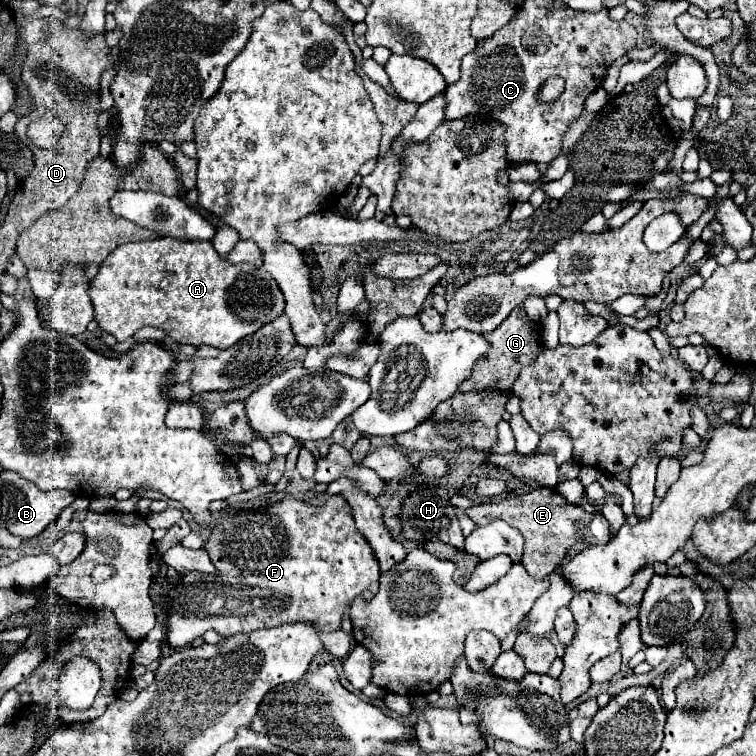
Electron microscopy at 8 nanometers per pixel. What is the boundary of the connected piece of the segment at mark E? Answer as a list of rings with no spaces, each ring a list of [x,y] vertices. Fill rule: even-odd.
[[[538,487],[530,493],[506,497],[500,503],[478,505],[466,511],[476,525],[484,525],[492,519],[504,519],[508,525],[516,527],[524,537],[522,565],[534,579],[548,577],[554,571],[554,567],[562,561],[566,551],[574,545],[574,541],[588,539],[592,543],[608,543],[610,539],[608,521],[600,513],[586,513],[582,507],[568,503],[558,491],[552,493],[548,487]]]

